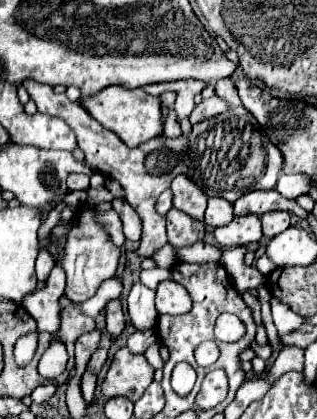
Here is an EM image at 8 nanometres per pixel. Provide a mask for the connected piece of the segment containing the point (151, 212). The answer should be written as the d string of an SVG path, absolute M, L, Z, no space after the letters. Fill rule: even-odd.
M26 80L22 86L28 90L30 98L36 102L40 112L62 118L72 128L72 132L76 134L76 140L78 140L78 148L82 148L86 154L86 164L90 164L96 172L104 174L106 178L114 178L120 182L120 186L126 192L128 202L136 208L136 212L142 218L142 240L140 240L138 254L154 256L154 252L158 252L168 242L164 218L160 214L156 214L156 198L160 192L170 188L170 184L178 176L178 172L184 170L184 158L188 158L188 146L192 146L192 142L196 142L196 138L200 138L200 134L210 134L210 130L206 130L204 124L196 124L196 126L192 126L194 130L190 136L182 134L176 140L158 136L158 138L144 142L138 150L130 150L116 134L112 134L110 130L100 126L100 122L96 122L88 114L88 110L84 110L82 100L70 102L64 94L52 92L52 86L38 84L34 80Z

